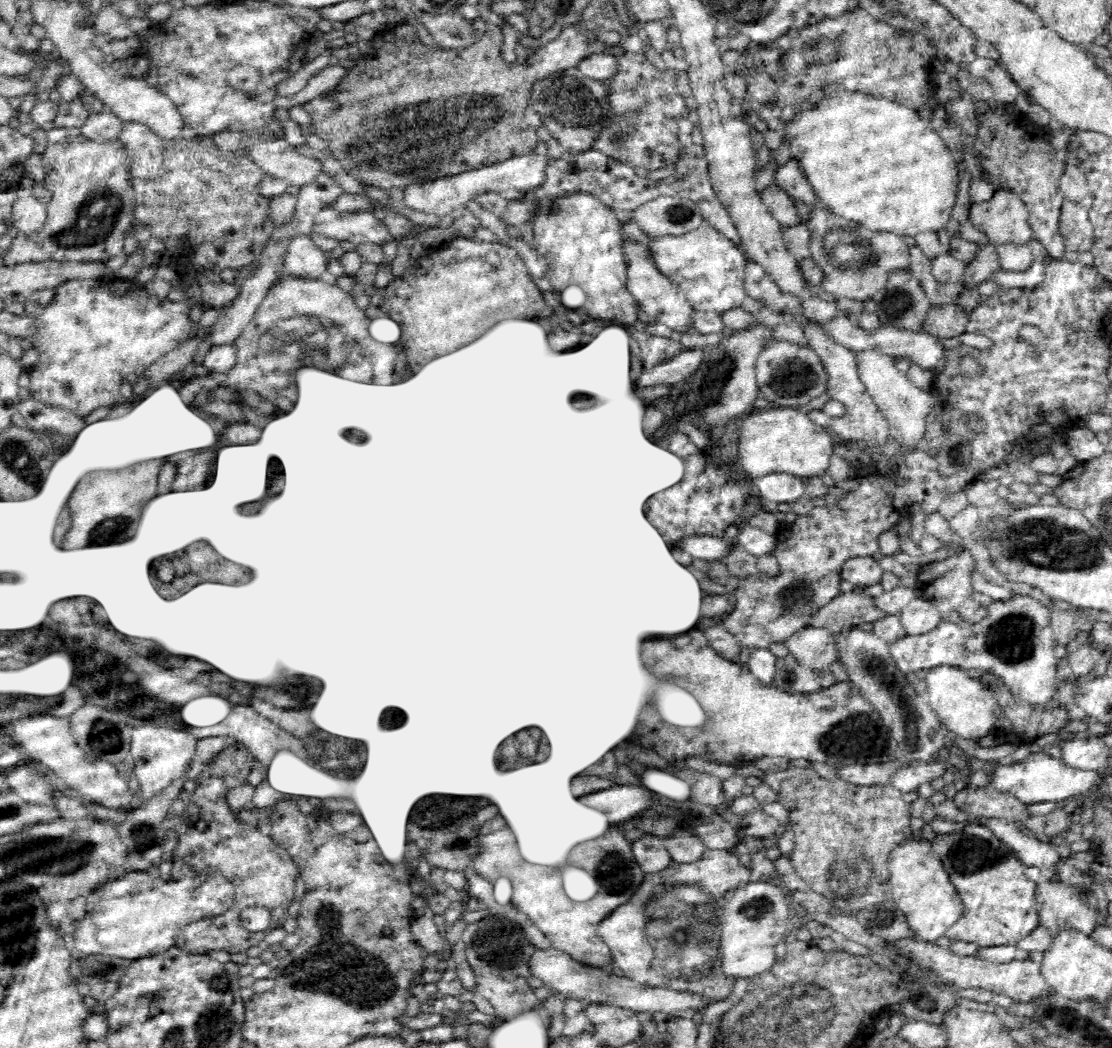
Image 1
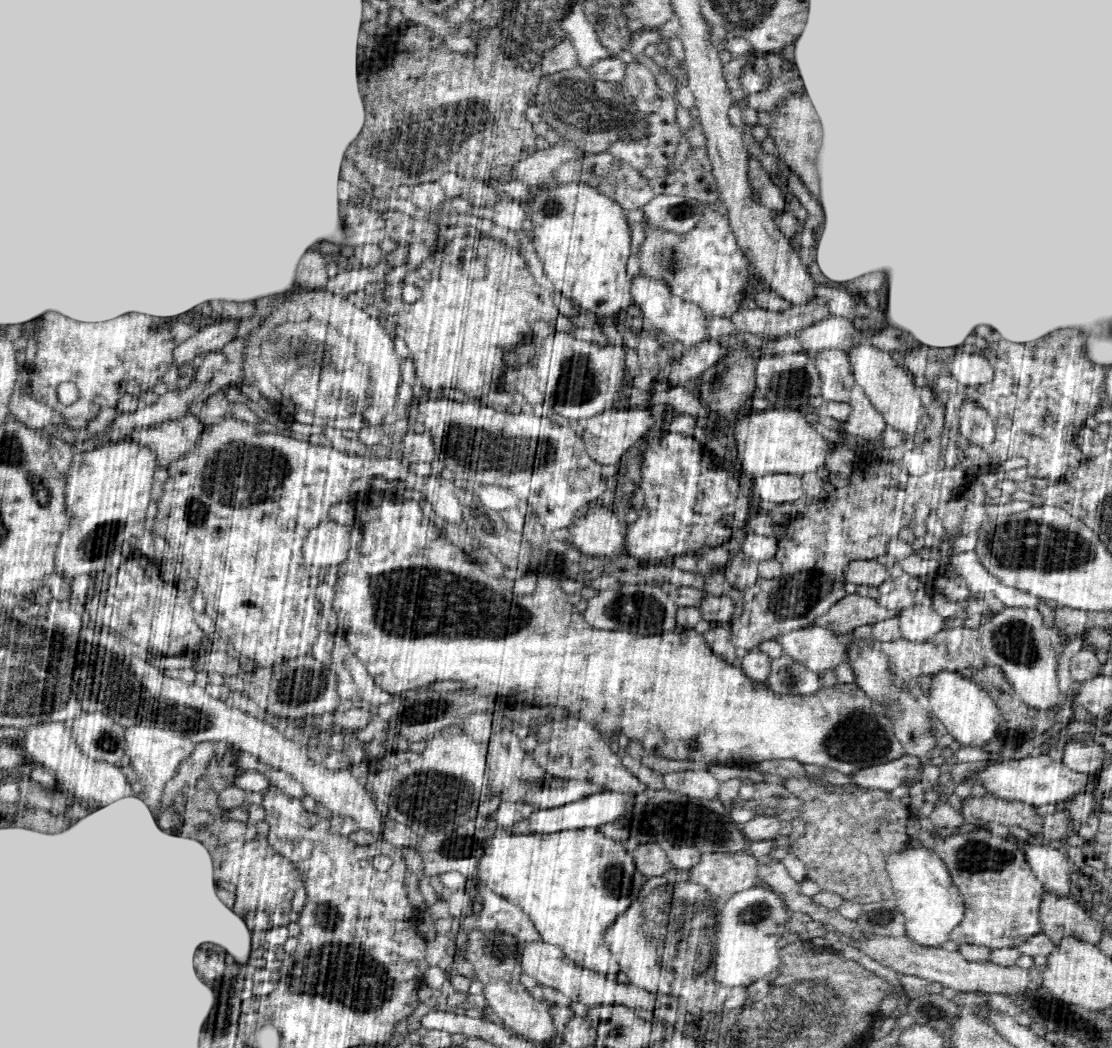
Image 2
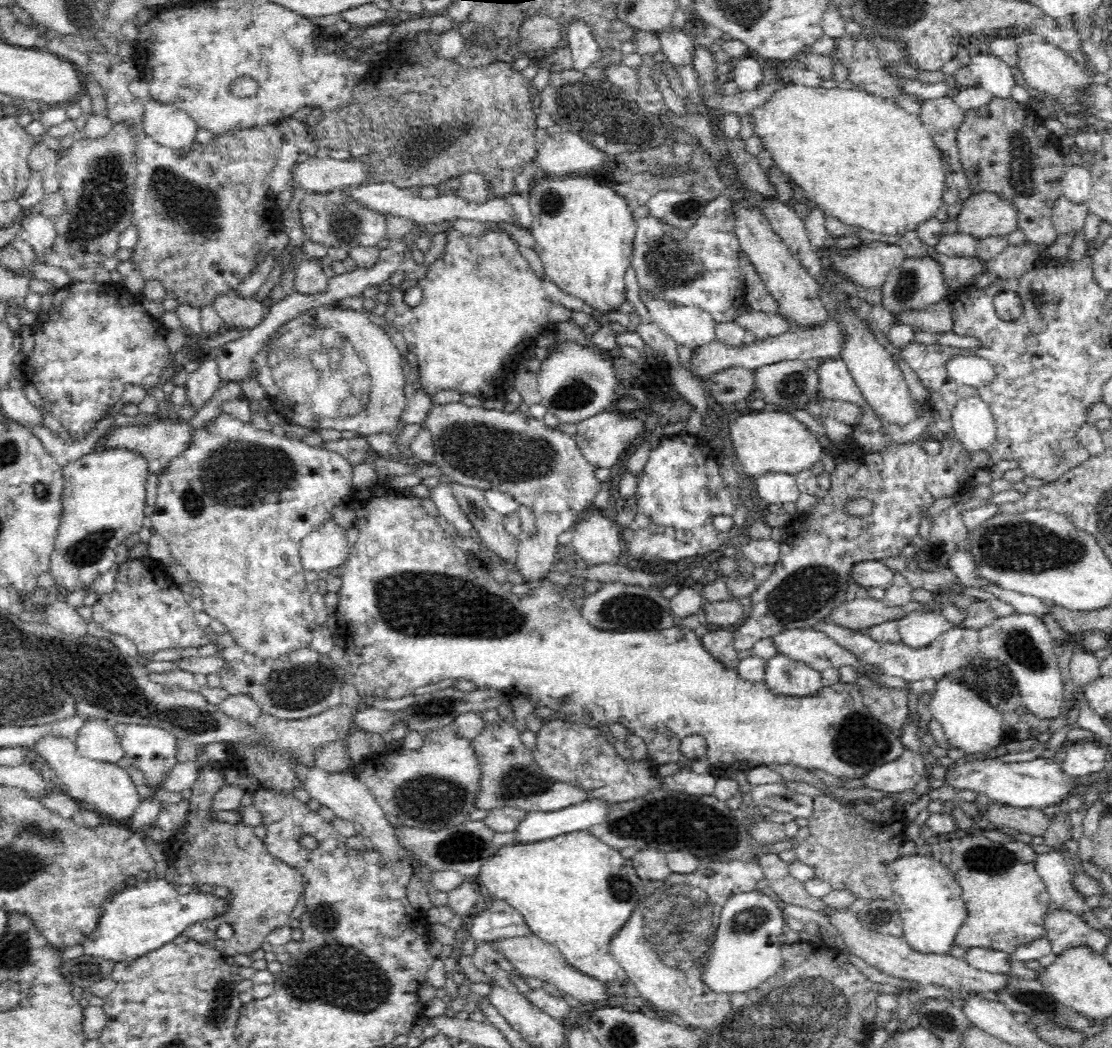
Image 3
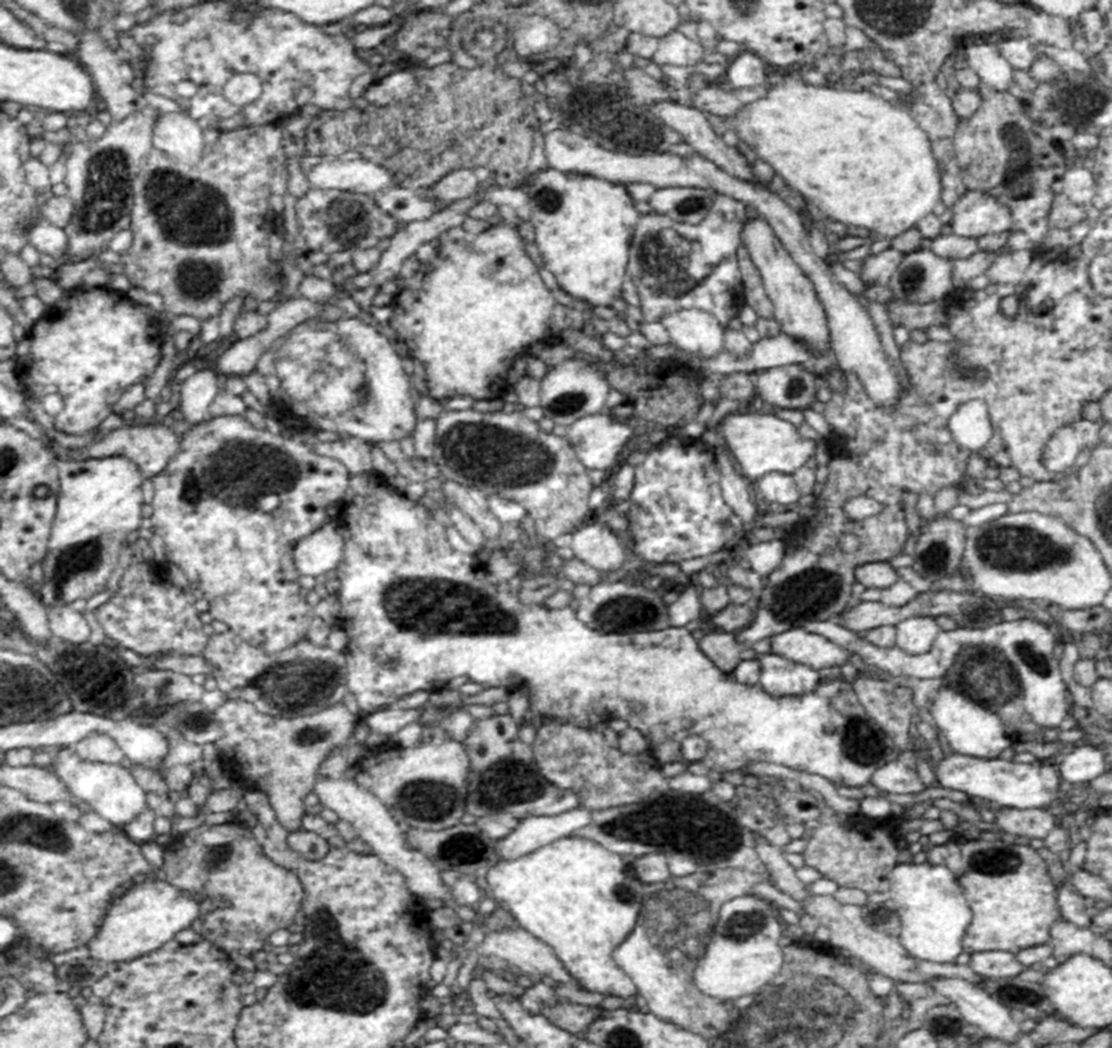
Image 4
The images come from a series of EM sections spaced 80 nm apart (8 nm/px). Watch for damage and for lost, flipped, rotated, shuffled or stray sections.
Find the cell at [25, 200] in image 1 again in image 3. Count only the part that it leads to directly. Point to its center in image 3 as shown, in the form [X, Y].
[40, 233]

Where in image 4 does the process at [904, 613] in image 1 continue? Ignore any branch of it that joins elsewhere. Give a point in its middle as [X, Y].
[915, 637]

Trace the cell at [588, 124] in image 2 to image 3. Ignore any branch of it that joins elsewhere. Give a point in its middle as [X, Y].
[601, 113]

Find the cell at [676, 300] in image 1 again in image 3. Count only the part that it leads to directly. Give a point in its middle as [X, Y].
[690, 327]

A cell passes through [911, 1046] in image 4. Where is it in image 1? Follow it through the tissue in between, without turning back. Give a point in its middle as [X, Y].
[923, 1036]

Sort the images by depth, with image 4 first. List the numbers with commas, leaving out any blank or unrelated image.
4, 3, 2, 1

